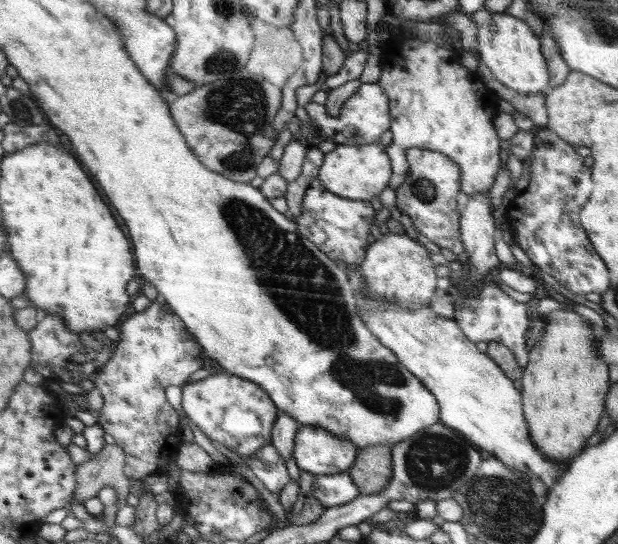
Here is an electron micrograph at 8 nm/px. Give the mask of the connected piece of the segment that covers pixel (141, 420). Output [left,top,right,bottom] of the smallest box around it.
[92,300,205,485]

